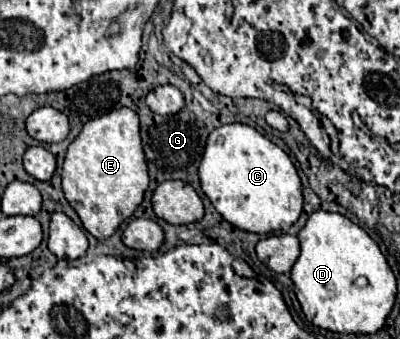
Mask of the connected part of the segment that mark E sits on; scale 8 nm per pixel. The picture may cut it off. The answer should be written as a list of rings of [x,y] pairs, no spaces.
[[[123,106],[89,120],[69,144],[61,178],[65,198],[79,214],[83,228],[97,240],[113,236],[115,230],[139,208],[149,186],[149,170],[135,110]]]

